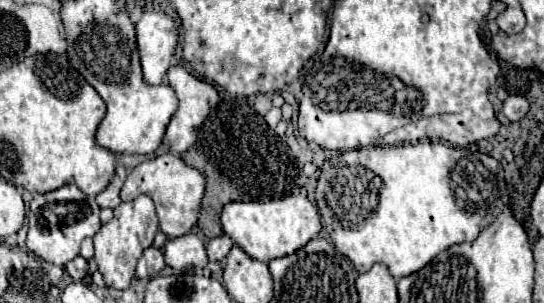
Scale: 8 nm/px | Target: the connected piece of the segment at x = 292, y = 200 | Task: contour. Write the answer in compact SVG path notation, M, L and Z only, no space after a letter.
M289 195L267 203L243 203L235 201L223 207L221 225L227 237L231 237L247 255L257 261L269 263L271 259L291 255L305 247L321 231L321 217L317 207L305 195Z

